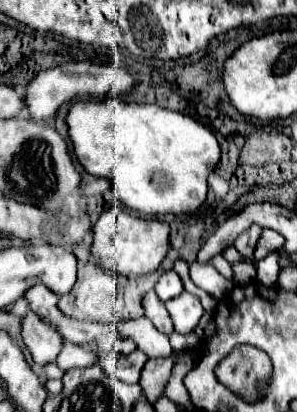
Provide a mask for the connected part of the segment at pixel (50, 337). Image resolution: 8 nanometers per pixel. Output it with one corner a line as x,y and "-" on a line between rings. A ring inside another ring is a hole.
26,310
22,316
22,338
38,366
54,362
64,346
64,340
54,330
54,326
38,320
32,310

